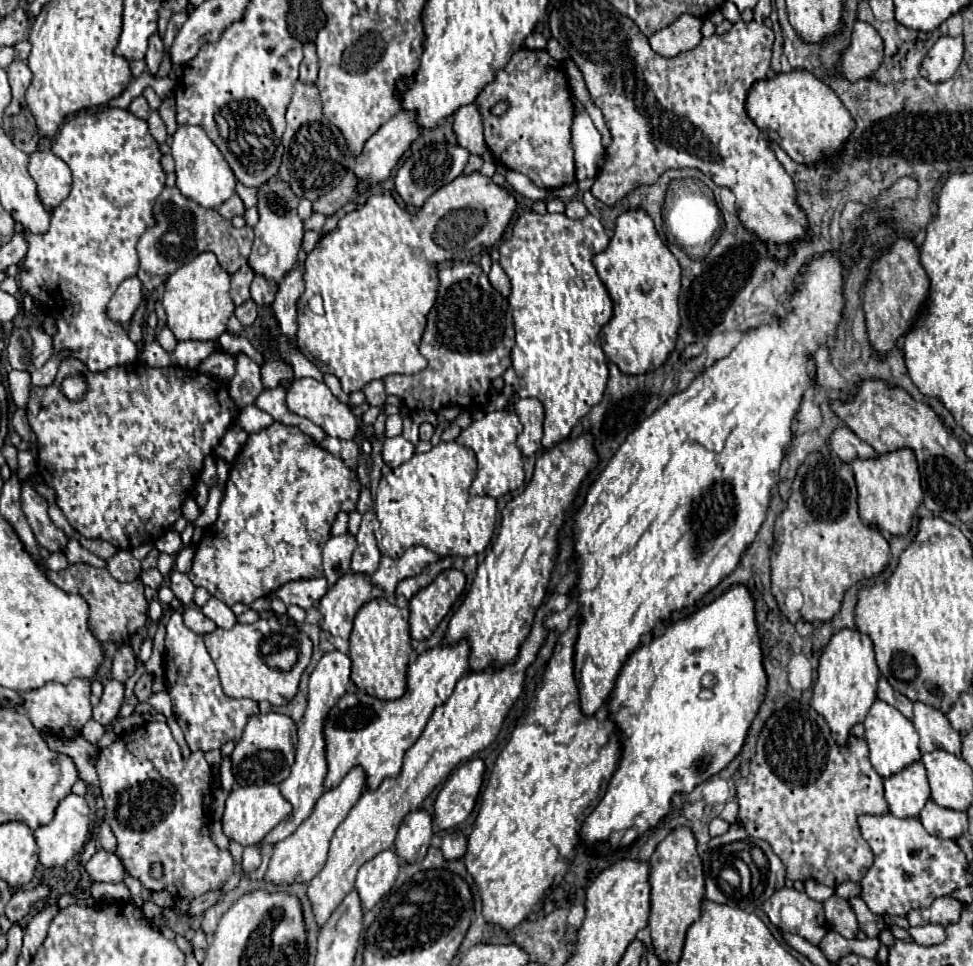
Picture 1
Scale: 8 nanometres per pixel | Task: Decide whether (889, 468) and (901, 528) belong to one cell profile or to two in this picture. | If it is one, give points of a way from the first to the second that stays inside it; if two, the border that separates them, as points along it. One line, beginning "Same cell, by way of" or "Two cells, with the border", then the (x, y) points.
Same cell, by way of (900, 512)

